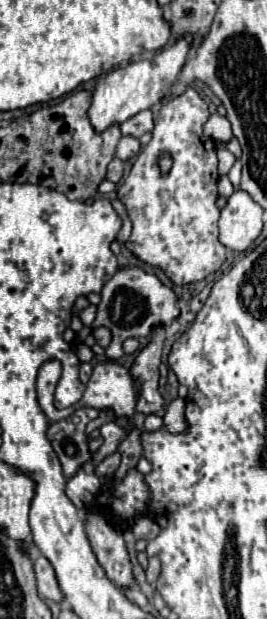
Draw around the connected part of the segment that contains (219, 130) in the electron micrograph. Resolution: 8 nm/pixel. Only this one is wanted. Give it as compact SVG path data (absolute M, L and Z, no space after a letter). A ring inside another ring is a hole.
M211 115L211 121L207 121L205 129L207 129L207 135L211 139L221 139L225 143L229 143L233 139L231 123L225 117L221 117L221 115Z

